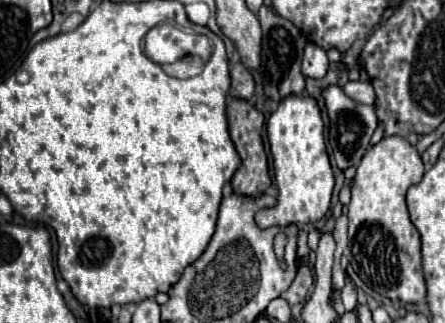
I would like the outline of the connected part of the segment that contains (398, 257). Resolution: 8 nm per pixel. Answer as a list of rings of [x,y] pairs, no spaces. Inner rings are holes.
[[[386,136],[376,146],[372,146],[360,160],[352,184],[352,200],[348,204],[348,260],[352,270],[360,280],[392,302],[402,304],[420,304],[426,300],[426,284],[422,274],[422,256],[420,256],[420,234],[410,222],[406,208],[406,190],[412,184],[418,184],[424,174],[424,164],[418,150],[402,136]]]

